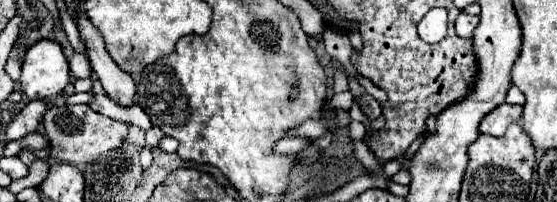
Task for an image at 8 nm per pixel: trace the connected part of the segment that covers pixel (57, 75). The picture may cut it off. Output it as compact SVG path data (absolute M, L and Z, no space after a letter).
M45 39L27 49L19 83L29 99L47 99L59 95L69 81L69 63L59 43Z

